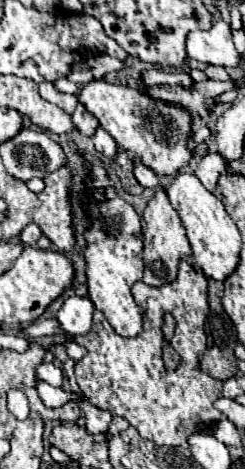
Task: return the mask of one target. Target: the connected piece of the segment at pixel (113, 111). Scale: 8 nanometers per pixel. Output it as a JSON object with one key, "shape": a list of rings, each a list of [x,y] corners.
{"shape":[[[104,80],[88,82],[78,96],[78,102],[92,112],[100,126],[110,132],[118,146],[136,154],[148,168],[160,176],[174,176],[184,168],[192,156],[188,148],[188,138],[192,134],[192,116],[184,108],[168,106],[164,102],[152,100],[150,96],[120,84],[108,84]]]}

